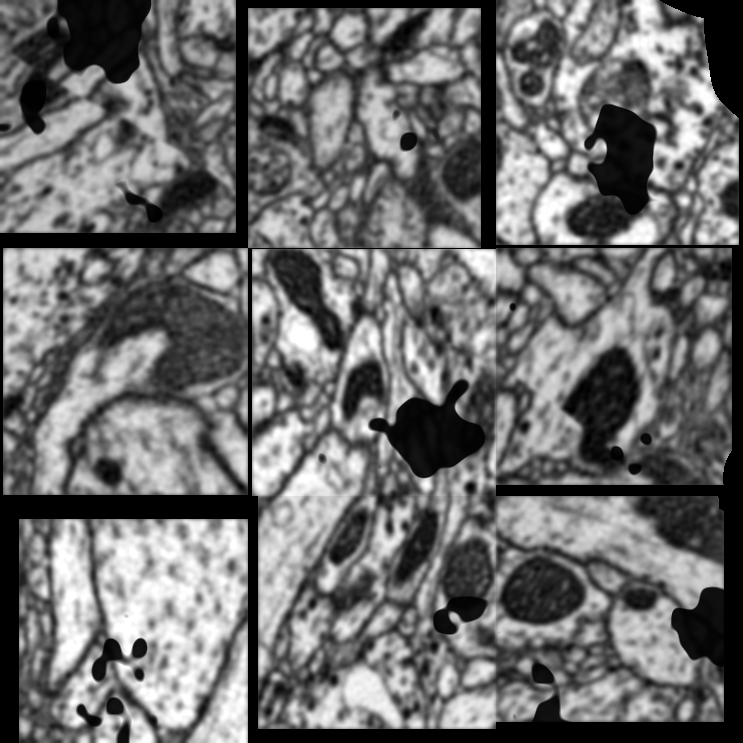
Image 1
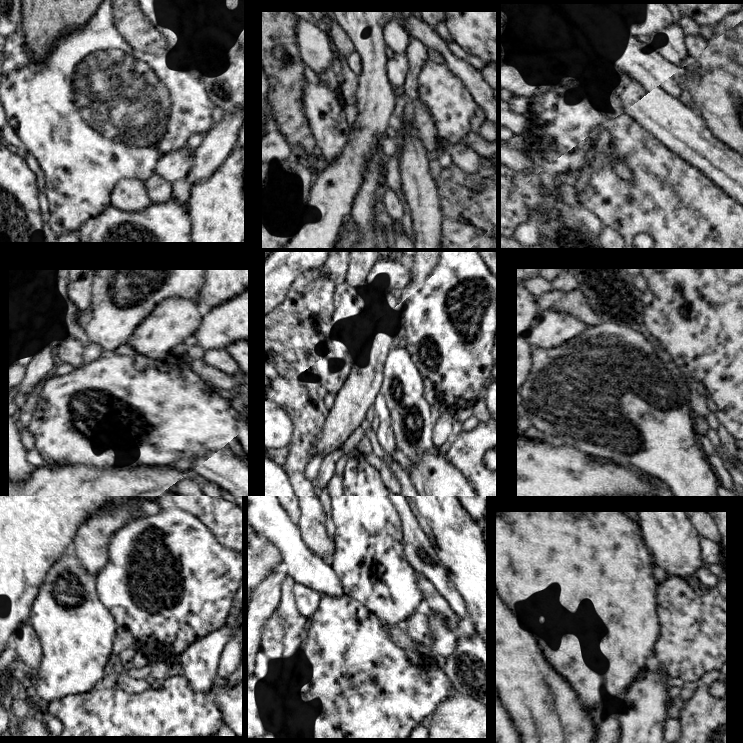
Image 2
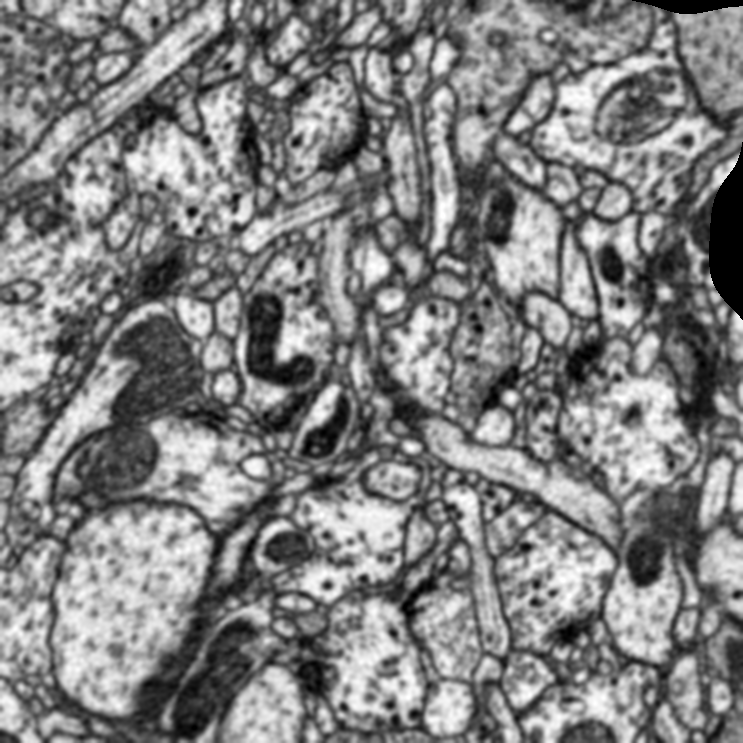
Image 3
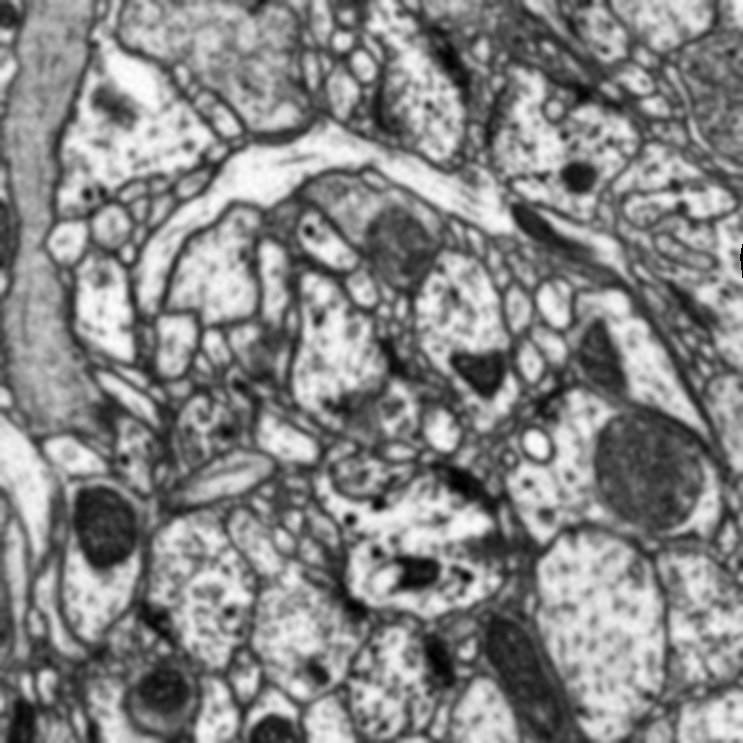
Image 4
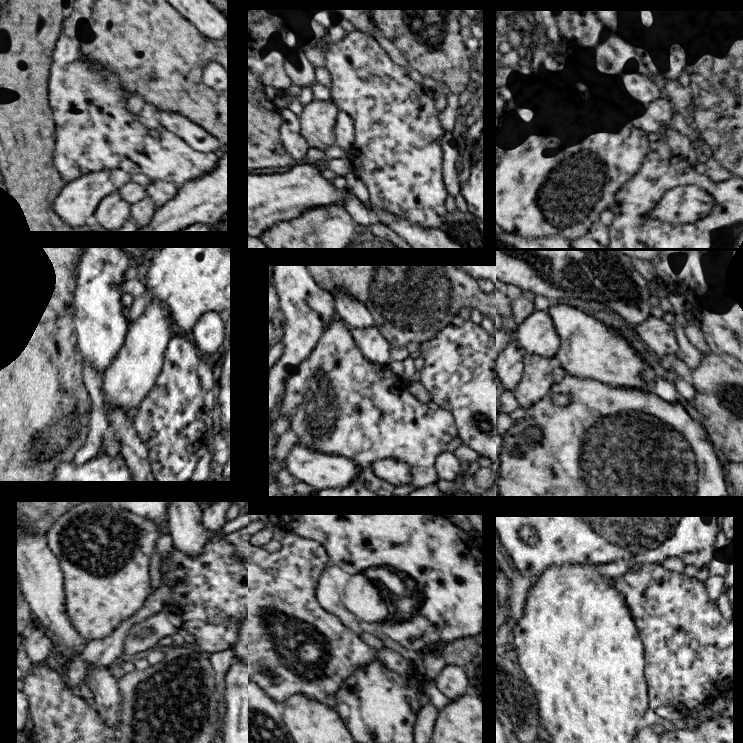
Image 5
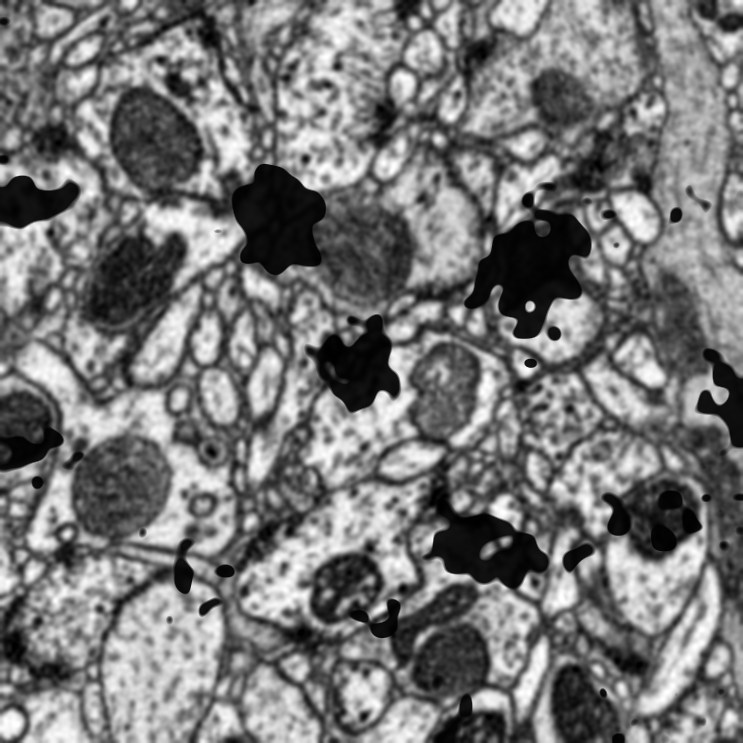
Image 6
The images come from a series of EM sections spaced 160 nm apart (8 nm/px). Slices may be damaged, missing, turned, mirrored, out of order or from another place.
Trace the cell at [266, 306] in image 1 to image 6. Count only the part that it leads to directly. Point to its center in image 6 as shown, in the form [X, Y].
[217, 395]

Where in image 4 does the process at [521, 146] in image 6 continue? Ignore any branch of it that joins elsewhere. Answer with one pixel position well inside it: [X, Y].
[220, 116]

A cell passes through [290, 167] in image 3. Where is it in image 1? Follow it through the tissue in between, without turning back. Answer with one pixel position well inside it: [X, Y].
[293, 90]

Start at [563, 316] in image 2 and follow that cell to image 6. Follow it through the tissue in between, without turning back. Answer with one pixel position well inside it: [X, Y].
[205, 341]

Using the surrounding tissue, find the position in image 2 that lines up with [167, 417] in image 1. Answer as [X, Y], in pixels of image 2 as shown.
[591, 457]

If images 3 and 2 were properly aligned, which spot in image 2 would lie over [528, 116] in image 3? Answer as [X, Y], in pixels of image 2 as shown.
[232, 108]

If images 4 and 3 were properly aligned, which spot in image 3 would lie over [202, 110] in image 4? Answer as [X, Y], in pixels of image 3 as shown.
[545, 116]

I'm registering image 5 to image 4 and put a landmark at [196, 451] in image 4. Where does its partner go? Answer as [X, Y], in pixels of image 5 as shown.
[163, 444]

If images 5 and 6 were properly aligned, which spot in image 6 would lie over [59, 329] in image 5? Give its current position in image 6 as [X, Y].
[678, 341]

